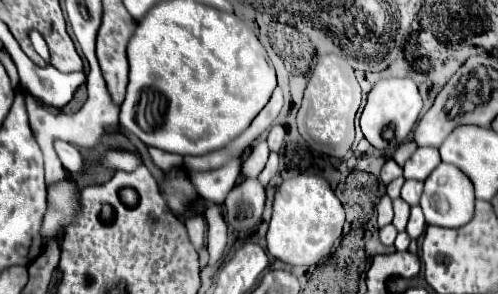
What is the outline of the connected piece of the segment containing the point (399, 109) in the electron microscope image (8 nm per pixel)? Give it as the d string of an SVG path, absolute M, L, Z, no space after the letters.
M403 77L403 79L381 79L375 83L375 87L369 91L367 105L361 113L361 131L365 139L375 147L375 149L395 149L399 147L411 133L413 125L419 119L419 113L423 109L423 99L417 91L417 85L413 79Z

